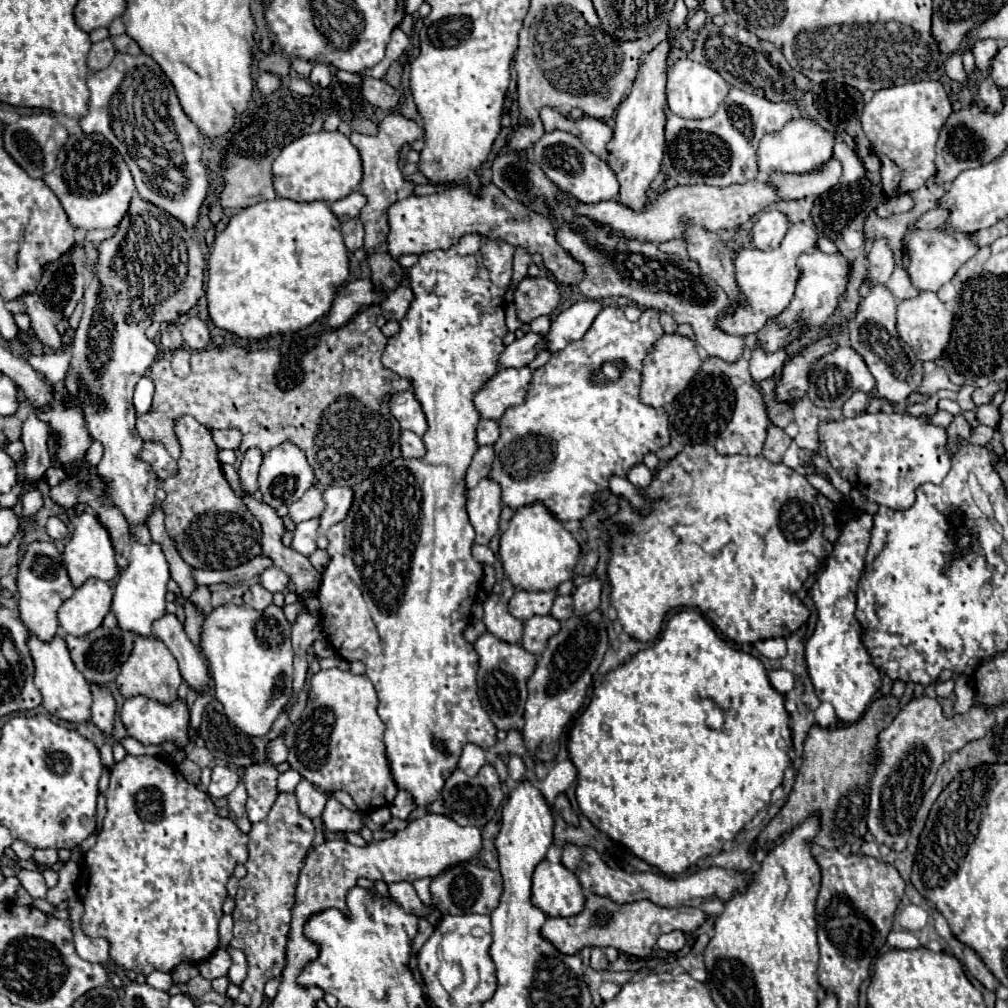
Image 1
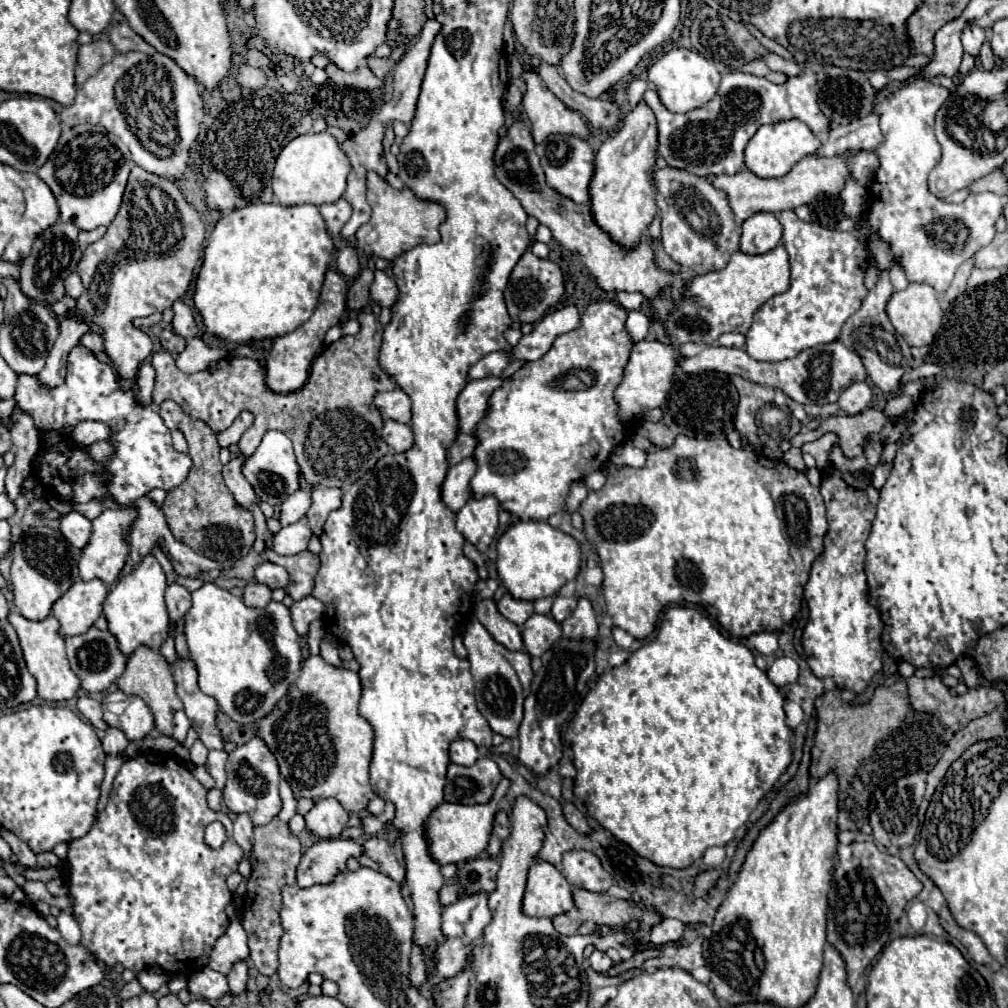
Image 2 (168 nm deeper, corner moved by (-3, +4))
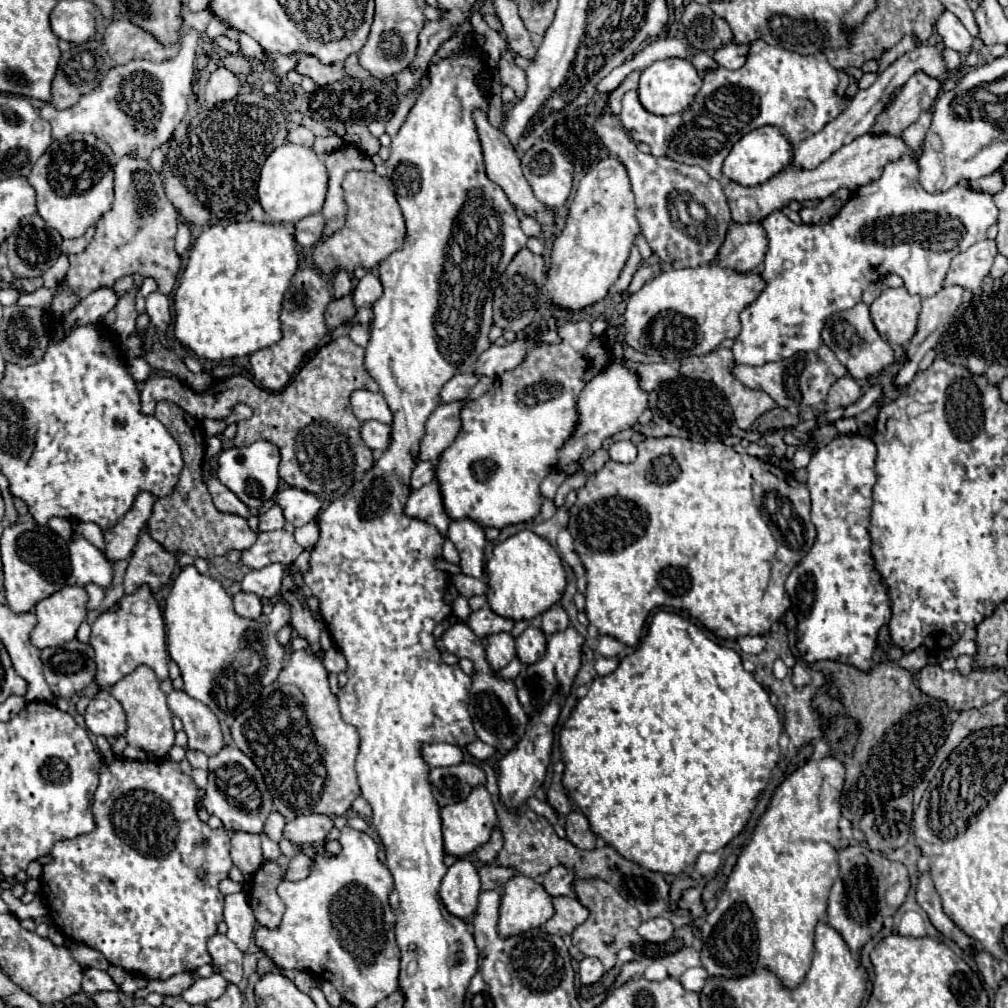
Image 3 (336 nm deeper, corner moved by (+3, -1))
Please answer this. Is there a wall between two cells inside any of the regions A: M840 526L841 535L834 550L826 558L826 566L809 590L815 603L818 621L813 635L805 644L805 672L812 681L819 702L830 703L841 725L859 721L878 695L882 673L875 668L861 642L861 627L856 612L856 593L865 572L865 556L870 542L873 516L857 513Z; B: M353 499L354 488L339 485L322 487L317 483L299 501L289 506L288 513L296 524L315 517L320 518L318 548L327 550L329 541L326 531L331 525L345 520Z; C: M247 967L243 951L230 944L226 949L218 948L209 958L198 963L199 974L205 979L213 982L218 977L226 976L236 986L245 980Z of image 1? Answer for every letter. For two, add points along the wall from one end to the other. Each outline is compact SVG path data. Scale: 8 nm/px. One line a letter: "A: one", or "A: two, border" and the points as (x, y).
A: one
B: two, border (323, 487), (322, 497), (325, 506), (319, 515), (320, 517)
C: two, border (226, 949), (231, 961), (226, 976)

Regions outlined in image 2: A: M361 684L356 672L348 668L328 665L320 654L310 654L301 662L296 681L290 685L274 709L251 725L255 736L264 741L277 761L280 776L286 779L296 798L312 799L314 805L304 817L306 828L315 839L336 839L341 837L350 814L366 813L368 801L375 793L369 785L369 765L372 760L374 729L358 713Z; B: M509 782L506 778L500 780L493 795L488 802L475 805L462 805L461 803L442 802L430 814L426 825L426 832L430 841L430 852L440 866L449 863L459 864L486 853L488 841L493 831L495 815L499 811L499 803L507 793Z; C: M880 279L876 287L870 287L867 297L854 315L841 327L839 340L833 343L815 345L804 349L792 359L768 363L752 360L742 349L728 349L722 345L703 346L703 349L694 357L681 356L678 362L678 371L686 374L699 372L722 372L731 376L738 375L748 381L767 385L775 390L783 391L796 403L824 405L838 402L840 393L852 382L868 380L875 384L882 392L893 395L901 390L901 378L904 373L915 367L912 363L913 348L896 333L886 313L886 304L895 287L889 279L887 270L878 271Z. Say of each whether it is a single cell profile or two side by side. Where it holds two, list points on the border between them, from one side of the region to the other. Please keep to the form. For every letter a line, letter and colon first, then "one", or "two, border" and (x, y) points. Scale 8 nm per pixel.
A: two, border (314, 804), (324, 798), (334, 798), (349, 814)
B: one
C: two, border (839, 339), (859, 357), (868, 379)

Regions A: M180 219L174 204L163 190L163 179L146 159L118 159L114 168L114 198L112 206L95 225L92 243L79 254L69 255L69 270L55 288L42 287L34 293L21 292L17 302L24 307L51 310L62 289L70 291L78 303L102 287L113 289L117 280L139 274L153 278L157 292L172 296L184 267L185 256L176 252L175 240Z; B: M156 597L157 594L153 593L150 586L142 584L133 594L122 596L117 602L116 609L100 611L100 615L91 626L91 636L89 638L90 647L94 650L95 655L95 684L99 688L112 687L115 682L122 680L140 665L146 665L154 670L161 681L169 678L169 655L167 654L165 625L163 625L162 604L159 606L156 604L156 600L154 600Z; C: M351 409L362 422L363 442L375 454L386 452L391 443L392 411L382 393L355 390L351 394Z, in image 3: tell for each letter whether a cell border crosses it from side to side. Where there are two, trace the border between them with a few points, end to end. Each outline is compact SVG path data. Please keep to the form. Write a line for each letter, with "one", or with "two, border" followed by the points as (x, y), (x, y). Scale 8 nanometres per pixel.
A: one
B: one
C: two, border (362, 422), (368, 419), (376, 419), (390, 425)

